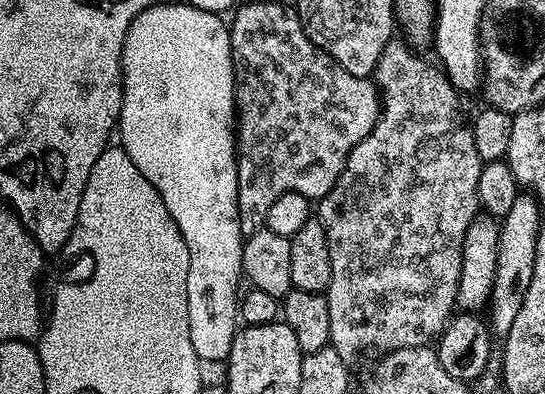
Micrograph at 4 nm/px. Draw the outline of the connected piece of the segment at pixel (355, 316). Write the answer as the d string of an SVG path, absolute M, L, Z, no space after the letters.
M401 36L393 37L383 48L383 56L379 56L379 64L373 69L371 75L381 95L381 115L377 117L375 128L351 152L345 161L343 172L335 180L331 192L327 192L325 197L320 199L319 217L323 228L327 232L327 248L331 256L331 280L327 297L329 300L329 311L331 312L331 336L330 343L346 360L354 360L360 354L365 354L368 350L378 350L378 355L384 356L390 350L399 348L415 348L416 346L429 346L436 343L441 337L446 322L454 313L457 303L457 289L459 288L459 276L461 275L461 265L463 264L463 244L469 231L469 226L479 212L477 201L477 189L479 188L479 172L483 165L479 152L475 152L475 136L470 119L465 118L461 111L459 91L449 83L449 77L445 75L444 69L440 65L428 62L425 58L420 58L418 51L408 45Z

